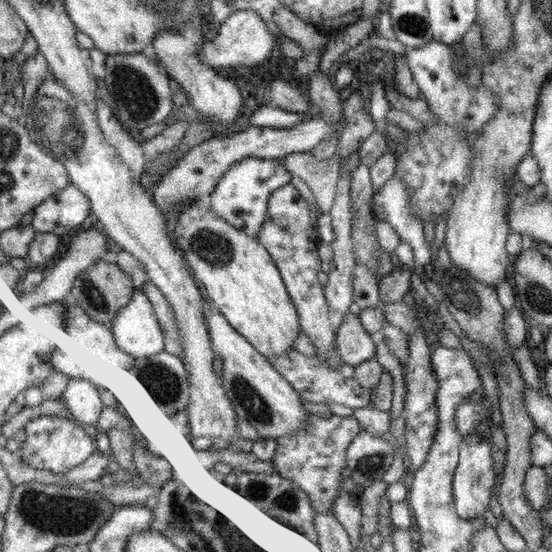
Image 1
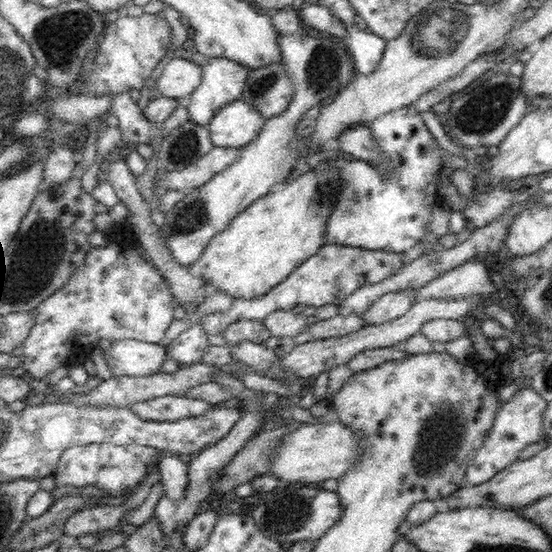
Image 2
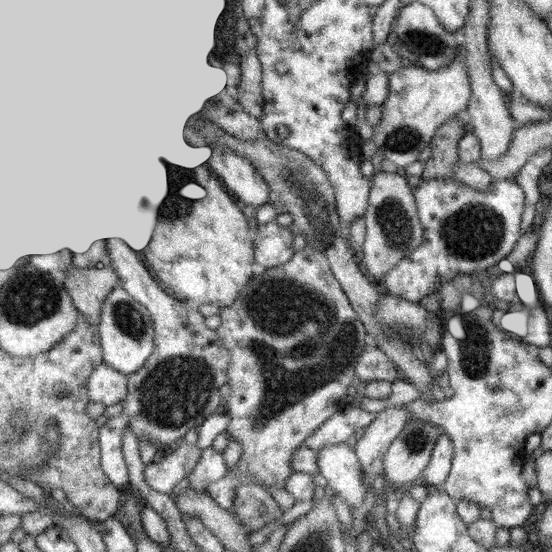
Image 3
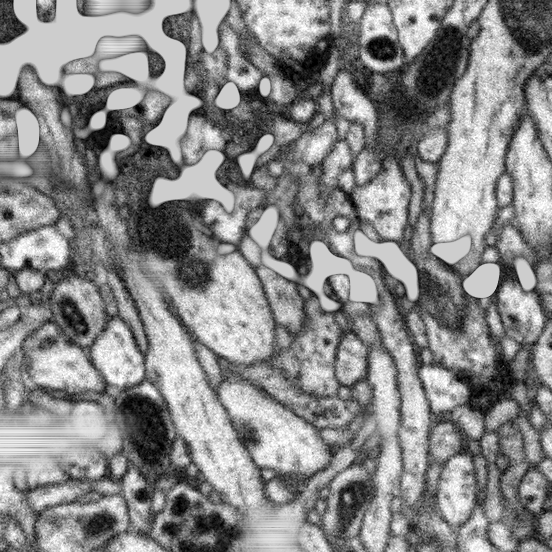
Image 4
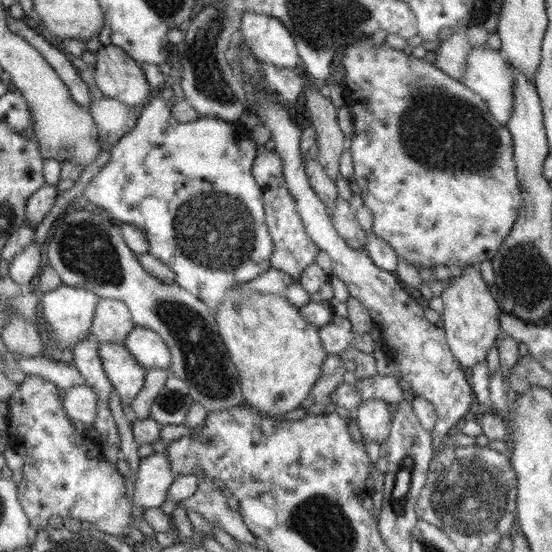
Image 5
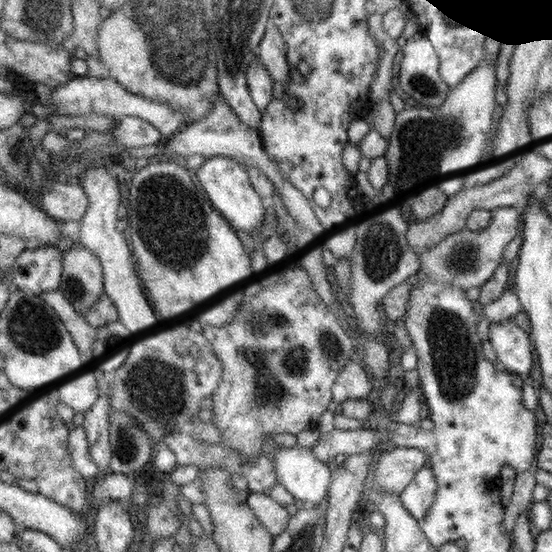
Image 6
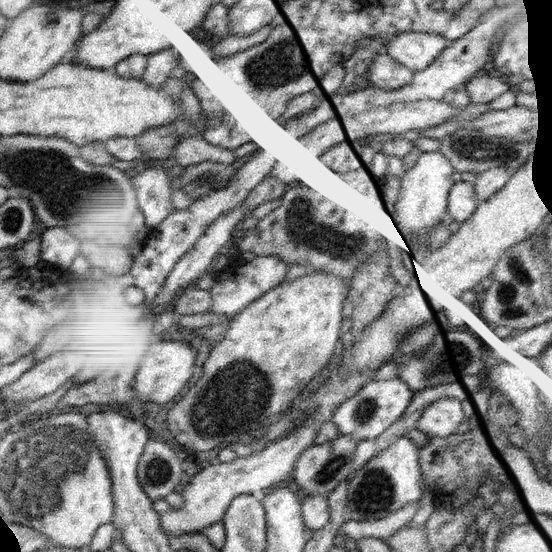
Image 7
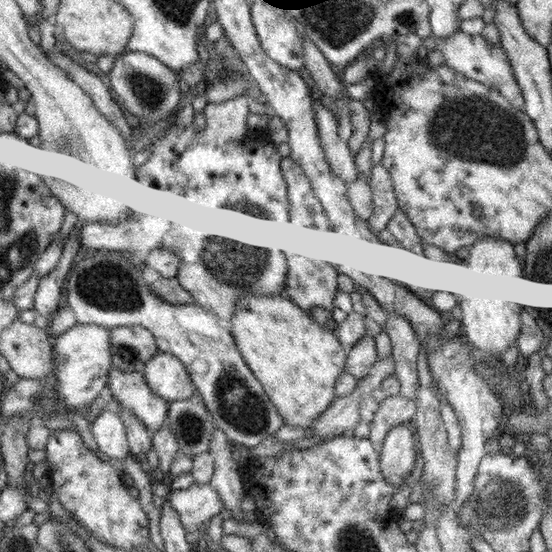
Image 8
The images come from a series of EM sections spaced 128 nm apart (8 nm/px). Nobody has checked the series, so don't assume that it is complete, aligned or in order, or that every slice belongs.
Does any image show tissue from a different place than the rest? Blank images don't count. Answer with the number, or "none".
none

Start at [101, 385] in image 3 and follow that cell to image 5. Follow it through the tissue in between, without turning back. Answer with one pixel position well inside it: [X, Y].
[81, 404]

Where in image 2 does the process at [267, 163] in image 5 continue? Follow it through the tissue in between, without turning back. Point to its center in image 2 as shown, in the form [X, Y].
[333, 273]

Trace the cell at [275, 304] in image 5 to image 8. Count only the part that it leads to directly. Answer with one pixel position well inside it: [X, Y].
[298, 362]

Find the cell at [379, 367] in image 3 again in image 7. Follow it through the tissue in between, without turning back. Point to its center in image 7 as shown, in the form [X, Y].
[345, 156]

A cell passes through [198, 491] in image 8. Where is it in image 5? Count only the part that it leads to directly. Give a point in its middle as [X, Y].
[154, 477]

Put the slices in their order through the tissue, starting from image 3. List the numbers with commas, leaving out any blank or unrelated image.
3, 6, 7, 4, 1, 2, 8, 5

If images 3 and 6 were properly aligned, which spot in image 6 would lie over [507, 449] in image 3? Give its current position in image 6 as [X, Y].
[483, 482]

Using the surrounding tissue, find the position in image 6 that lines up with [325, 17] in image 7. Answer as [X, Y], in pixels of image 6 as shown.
[484, 421]

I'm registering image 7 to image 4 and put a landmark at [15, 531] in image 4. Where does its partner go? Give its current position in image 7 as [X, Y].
[547, 480]

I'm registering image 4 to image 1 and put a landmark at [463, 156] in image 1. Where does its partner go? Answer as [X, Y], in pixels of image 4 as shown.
[440, 171]

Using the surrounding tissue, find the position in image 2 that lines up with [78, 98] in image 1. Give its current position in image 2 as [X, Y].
[469, 52]

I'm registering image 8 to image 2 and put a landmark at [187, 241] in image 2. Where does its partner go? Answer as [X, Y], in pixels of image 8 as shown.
[277, 422]

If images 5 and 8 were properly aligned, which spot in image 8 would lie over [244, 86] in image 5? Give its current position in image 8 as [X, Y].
[262, 82]

